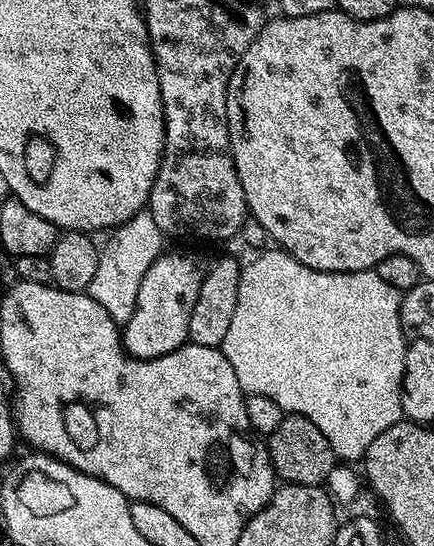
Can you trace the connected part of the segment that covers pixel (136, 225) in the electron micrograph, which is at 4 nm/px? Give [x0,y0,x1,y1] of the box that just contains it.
[87,210,163,325]

